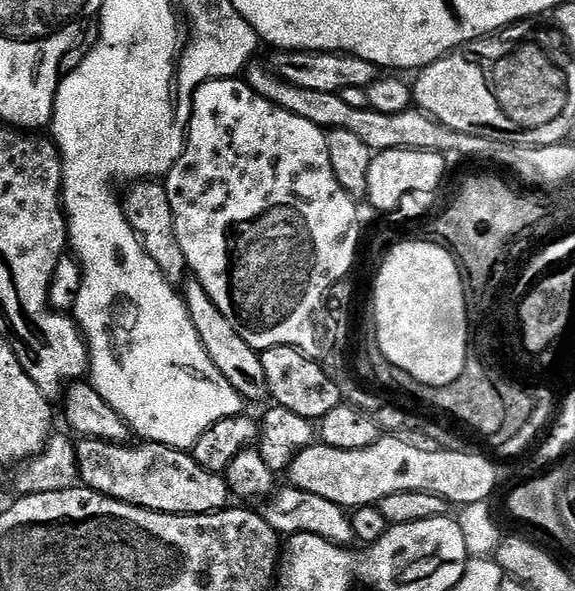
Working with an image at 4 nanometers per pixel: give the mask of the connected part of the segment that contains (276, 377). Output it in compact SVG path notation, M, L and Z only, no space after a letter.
M289 346L266 349L262 353L262 357L267 392L278 407L293 410L293 414L301 414L301 418L317 422L322 416L329 414L329 410L333 410L333 406L344 403L337 382L333 382L326 367L318 359L306 356L298 348Z

